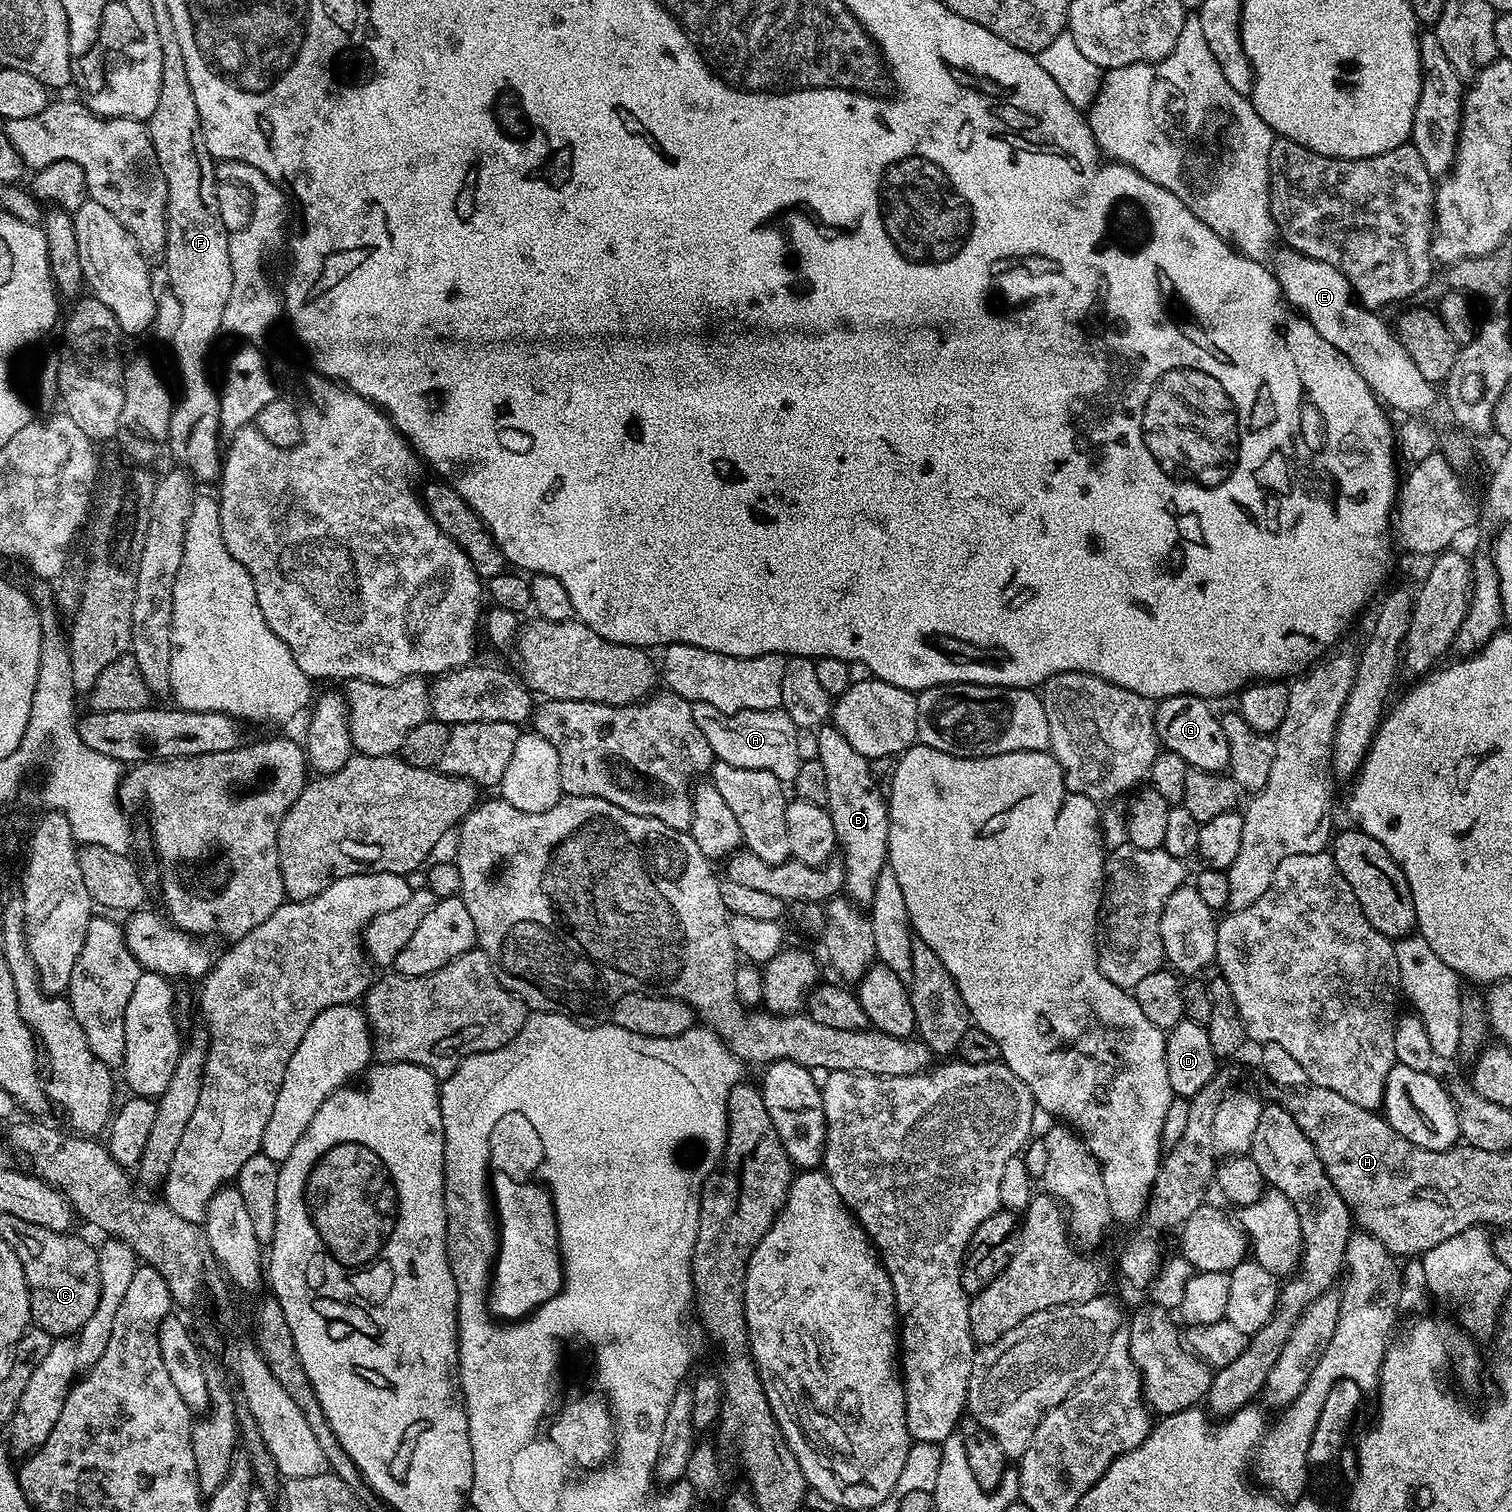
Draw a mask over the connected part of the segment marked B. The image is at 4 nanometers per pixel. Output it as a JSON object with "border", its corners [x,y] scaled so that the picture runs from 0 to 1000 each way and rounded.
{"border":[[[545,480],[539,485],[539,487],[538,500],[544,504],[544,509],[546,509],[547,536],[552,544],[554,563],[558,573],[558,592],[567,599],[574,599],[578,594],[578,586],[581,586],[581,578],[587,570],[587,530],[583,521],[582,524],[583,519],[580,515],[577,513],[575,503],[565,496],[554,482],[551,480]]]}

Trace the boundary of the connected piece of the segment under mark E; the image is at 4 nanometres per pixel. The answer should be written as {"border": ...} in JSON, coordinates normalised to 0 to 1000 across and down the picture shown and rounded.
{"border":[[[849,165],[843,174],[843,179],[850,199],[865,212],[869,218],[872,218],[872,221],[874,221],[874,224],[882,229],[882,231],[888,234],[901,247],[901,250],[903,250],[911,265],[917,268],[921,273],[942,274],[939,272],[949,267],[950,255],[940,250],[938,242],[935,242],[933,234],[930,234],[923,219],[919,215],[918,217],[915,215],[913,210],[915,208],[899,200],[893,187],[888,181],[882,179],[882,176],[877,176],[877,173],[872,173],[860,167]]]}

